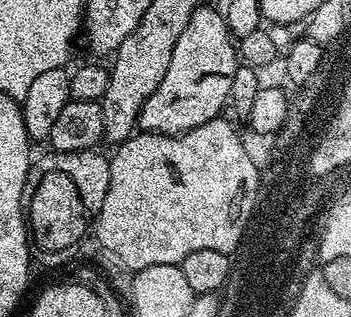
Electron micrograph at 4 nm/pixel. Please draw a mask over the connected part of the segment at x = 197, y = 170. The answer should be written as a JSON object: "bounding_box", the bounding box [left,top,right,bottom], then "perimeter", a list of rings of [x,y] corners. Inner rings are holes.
{"bounding_box":[94,117,260,273],"perimeter":[[[217,117],[190,129],[181,135],[154,135],[151,133],[134,133],[124,143],[115,148],[116,156],[110,159],[110,185],[106,189],[106,201],[102,201],[102,209],[98,212],[94,220],[94,235],[96,239],[121,263],[124,267],[129,267],[129,272],[135,273],[146,269],[150,265],[179,265],[190,253],[197,252],[198,249],[216,249],[227,253],[232,253],[237,249],[243,229],[253,216],[256,207],[256,197],[259,193],[260,173],[249,162],[251,153],[249,144],[224,120],[224,117]]]}

